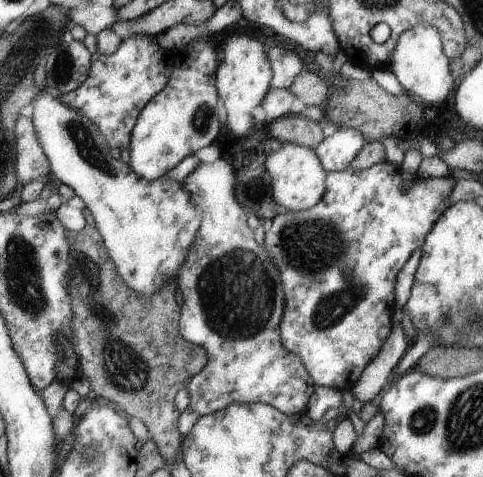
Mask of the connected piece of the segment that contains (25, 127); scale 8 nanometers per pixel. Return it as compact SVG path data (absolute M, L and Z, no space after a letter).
M22 115L17 124L16 148L22 186L36 179L50 179L51 163L39 142L30 115Z

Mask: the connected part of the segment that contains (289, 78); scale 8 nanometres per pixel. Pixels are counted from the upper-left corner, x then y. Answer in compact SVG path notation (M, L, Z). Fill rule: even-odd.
M284 46L270 47L268 54L272 61L272 70L275 71L272 88L289 89L295 78L304 71L300 55Z

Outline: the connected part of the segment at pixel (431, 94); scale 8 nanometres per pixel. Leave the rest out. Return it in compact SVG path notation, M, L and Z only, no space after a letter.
M421 23L403 32L385 68L394 73L404 92L410 94L423 106L442 102L456 85L455 78L448 67L448 58L443 51L439 30L426 23Z

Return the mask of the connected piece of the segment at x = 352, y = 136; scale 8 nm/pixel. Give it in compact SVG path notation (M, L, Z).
M339 127L338 132L326 137L314 149L327 171L335 173L350 167L364 144L366 140L359 130Z

